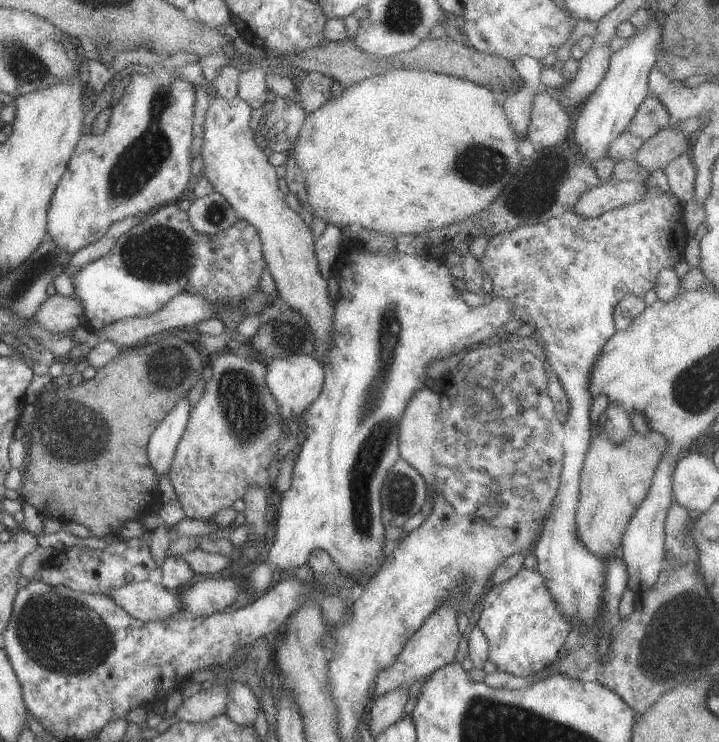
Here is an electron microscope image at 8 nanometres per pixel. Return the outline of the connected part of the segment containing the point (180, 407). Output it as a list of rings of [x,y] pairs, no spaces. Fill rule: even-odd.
[[[179,398],[177,404],[167,412],[167,416],[157,424],[155,432],[147,442],[147,456],[158,478],[163,475],[168,476],[167,472],[171,468],[175,447],[185,430],[189,411],[187,399]]]

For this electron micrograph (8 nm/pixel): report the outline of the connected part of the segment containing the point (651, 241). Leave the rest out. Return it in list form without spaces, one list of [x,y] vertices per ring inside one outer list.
[[[650,185],[645,190],[645,196],[639,202],[625,204],[619,208],[603,212],[595,218],[583,218],[573,210],[565,210],[563,214],[554,216],[545,222],[531,226],[515,227],[505,232],[500,232],[487,239],[487,246],[483,254],[477,258],[481,270],[491,279],[492,298],[505,298],[511,302],[511,316],[515,320],[529,323],[534,327],[531,337],[535,338],[543,348],[543,356],[547,368],[559,380],[567,400],[569,410],[562,422],[562,450],[563,458],[558,478],[558,489],[551,501],[547,514],[541,520],[539,538],[533,543],[531,554],[535,557],[534,569],[541,574],[545,588],[549,590],[557,610],[569,620],[568,645],[564,657],[559,659],[551,674],[543,675],[539,680],[551,676],[567,676],[575,682],[579,681],[582,673],[590,664],[597,663],[597,628],[595,618],[601,604],[603,592],[603,564],[597,560],[579,540],[577,540],[574,512],[577,504],[577,488],[579,488],[579,472],[583,456],[594,434],[590,426],[588,408],[591,395],[587,392],[587,382],[595,360],[603,344],[614,333],[613,309],[615,304],[625,294],[642,296],[654,288],[655,276],[663,268],[672,268],[676,262],[684,258],[684,248],[687,246],[687,234],[683,226],[682,208],[679,200],[666,192],[661,192],[655,185]]]

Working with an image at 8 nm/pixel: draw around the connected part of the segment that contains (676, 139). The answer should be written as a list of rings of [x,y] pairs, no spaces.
[[[665,127],[655,136],[643,141],[637,154],[633,156],[633,162],[639,168],[645,168],[645,172],[655,172],[662,169],[669,160],[677,158],[679,154],[689,152],[687,144],[690,135],[675,128]]]

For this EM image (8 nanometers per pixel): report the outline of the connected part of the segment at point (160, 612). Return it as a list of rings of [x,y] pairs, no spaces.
[[[148,580],[113,588],[108,597],[123,612],[143,622],[169,620],[182,614],[178,594]]]

